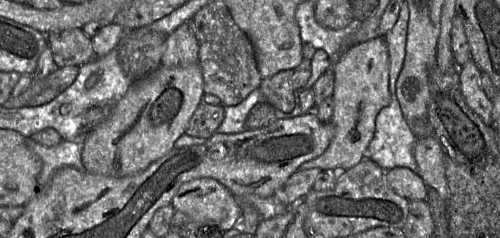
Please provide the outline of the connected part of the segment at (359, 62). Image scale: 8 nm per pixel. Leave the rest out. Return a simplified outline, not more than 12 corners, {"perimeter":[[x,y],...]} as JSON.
{"perimeter":[[384,37],[332,67],[333,137],[298,170],[349,169],[389,105]]}

